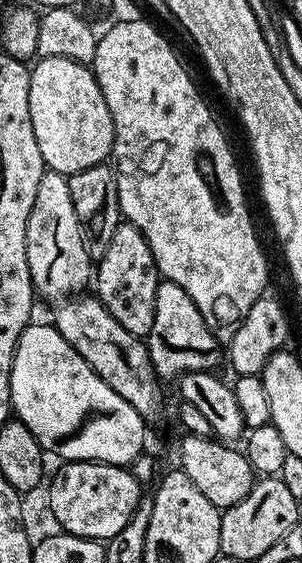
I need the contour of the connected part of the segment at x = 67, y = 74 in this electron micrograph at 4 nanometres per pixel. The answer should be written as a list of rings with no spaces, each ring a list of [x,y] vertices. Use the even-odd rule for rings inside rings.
[[[40,58],[31,65],[28,77],[30,126],[34,126],[34,139],[38,141],[38,150],[42,150],[45,169],[70,177],[78,174],[78,170],[90,170],[90,166],[105,163],[111,157],[112,139],[116,137],[116,131],[112,125],[110,110],[106,106],[106,98],[91,67],[72,62],[70,58]]]

